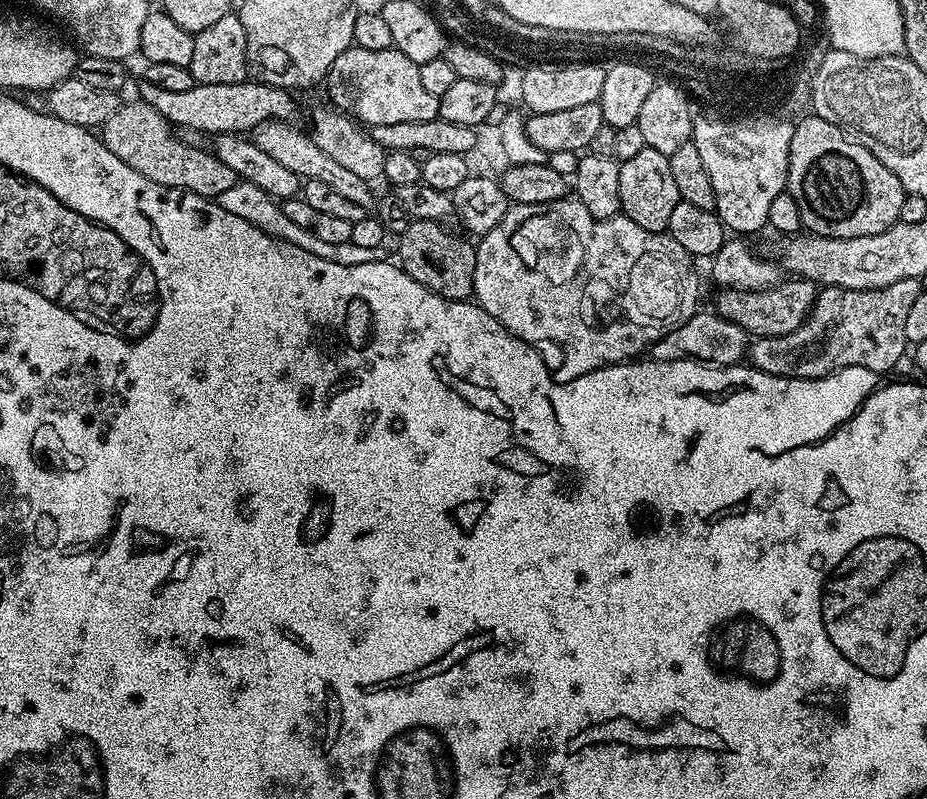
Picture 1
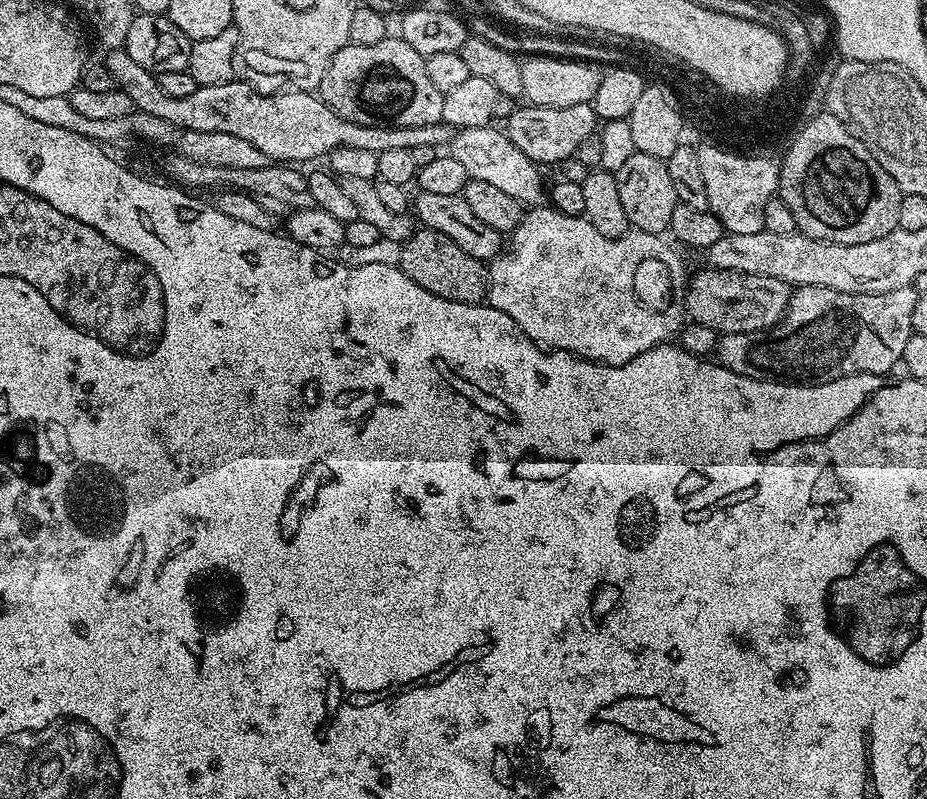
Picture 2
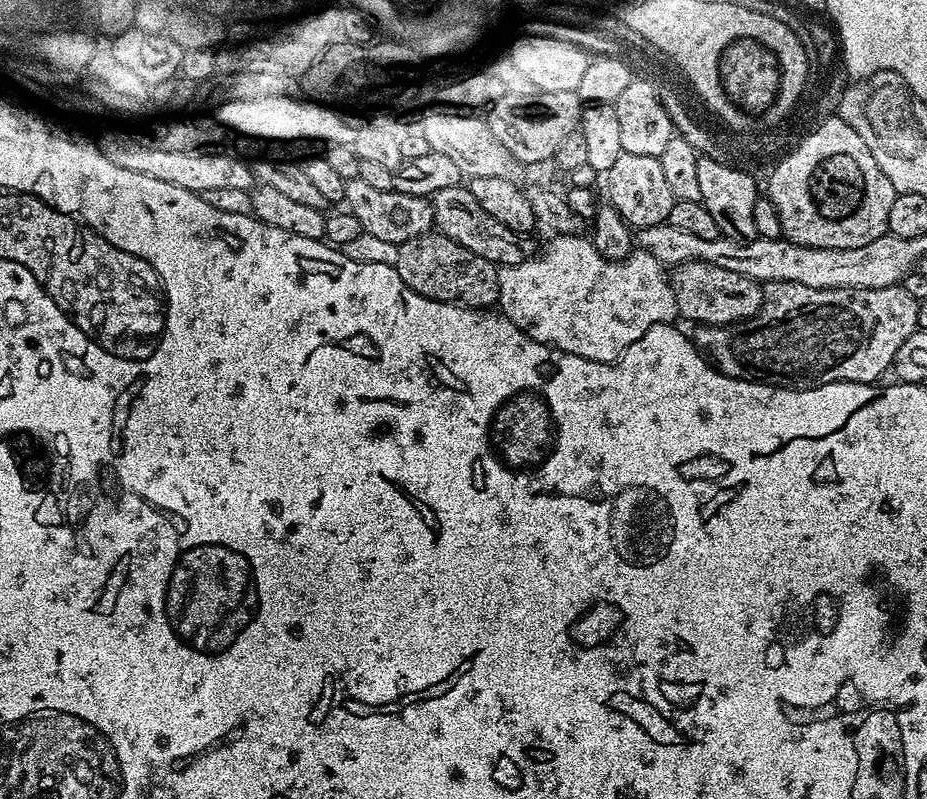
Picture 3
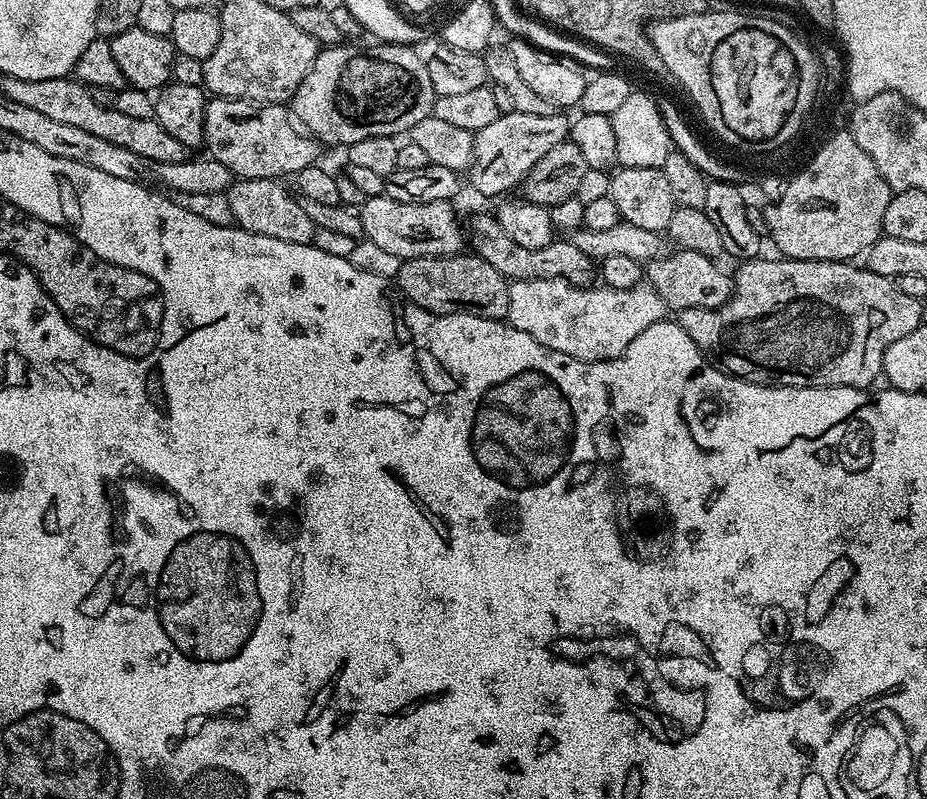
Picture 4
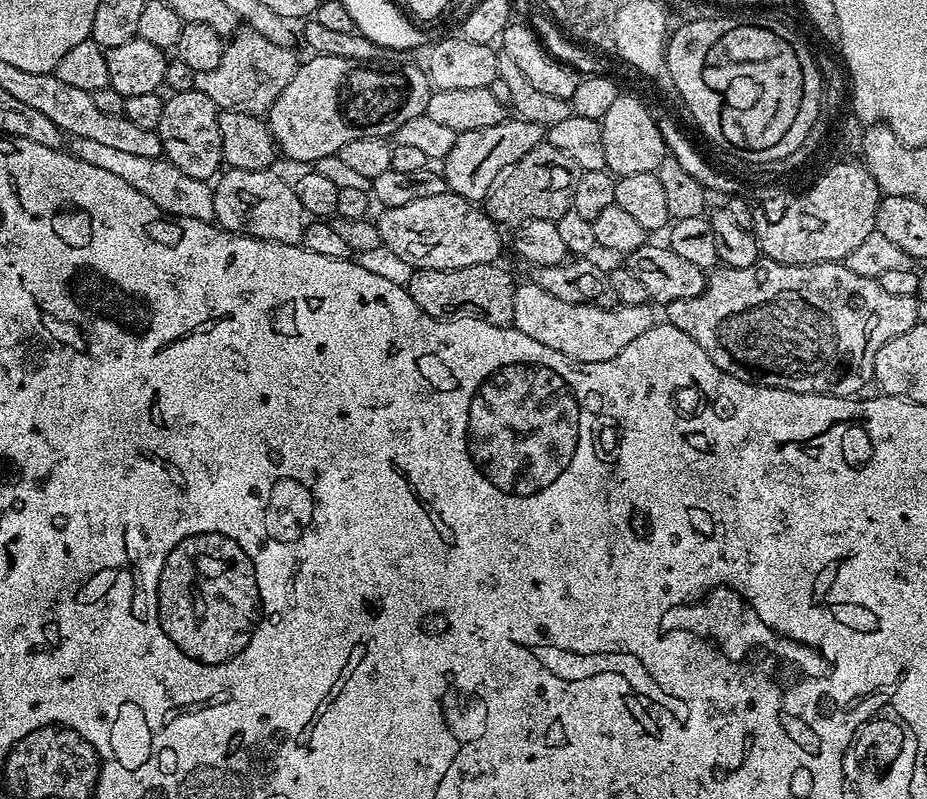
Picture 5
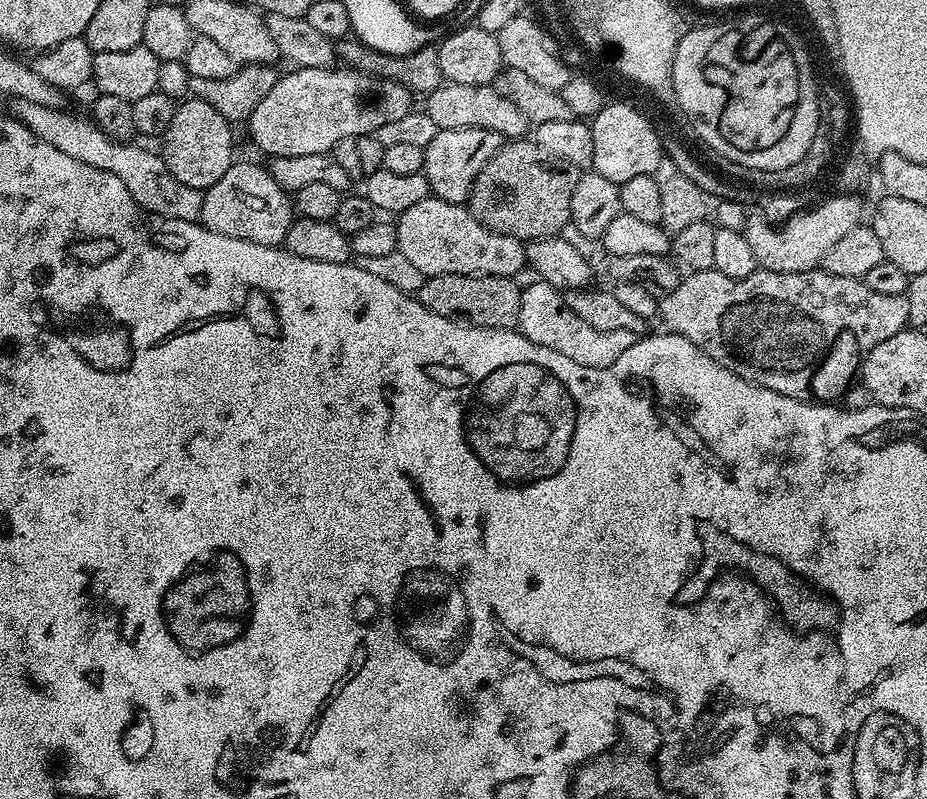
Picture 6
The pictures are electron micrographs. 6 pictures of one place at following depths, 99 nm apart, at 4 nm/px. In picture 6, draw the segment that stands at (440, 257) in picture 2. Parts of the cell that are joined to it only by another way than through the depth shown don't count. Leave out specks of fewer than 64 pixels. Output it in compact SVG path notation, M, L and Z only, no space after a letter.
M442 274L441 276L430 276L425 279L420 287L418 299L422 306L426 306L434 314L438 314L447 320L458 320L461 324L470 324L474 328L493 328L494 330L512 330L518 325L518 310L520 309L521 285L516 285L517 281L510 276L471 276L470 274Z

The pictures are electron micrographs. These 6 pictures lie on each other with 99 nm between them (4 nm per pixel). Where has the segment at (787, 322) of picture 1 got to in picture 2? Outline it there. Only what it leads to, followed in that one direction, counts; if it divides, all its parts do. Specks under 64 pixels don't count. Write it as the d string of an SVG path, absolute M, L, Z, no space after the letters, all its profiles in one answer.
M704 266L701 272L691 273L686 284L684 306L695 323L710 326L718 334L764 332L772 328L786 314L793 289L778 278L746 274Z

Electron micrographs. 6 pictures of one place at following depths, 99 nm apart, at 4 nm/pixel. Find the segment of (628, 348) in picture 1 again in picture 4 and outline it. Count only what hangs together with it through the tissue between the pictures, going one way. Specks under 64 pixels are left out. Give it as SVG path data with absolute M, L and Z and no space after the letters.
M534 278L511 281L508 293L510 306L507 323L522 330L522 334L530 334L534 342L579 360L618 358L626 346L642 334L642 330L654 326L666 316L663 298L647 282L630 290L614 290L603 286L571 284L562 279Z

